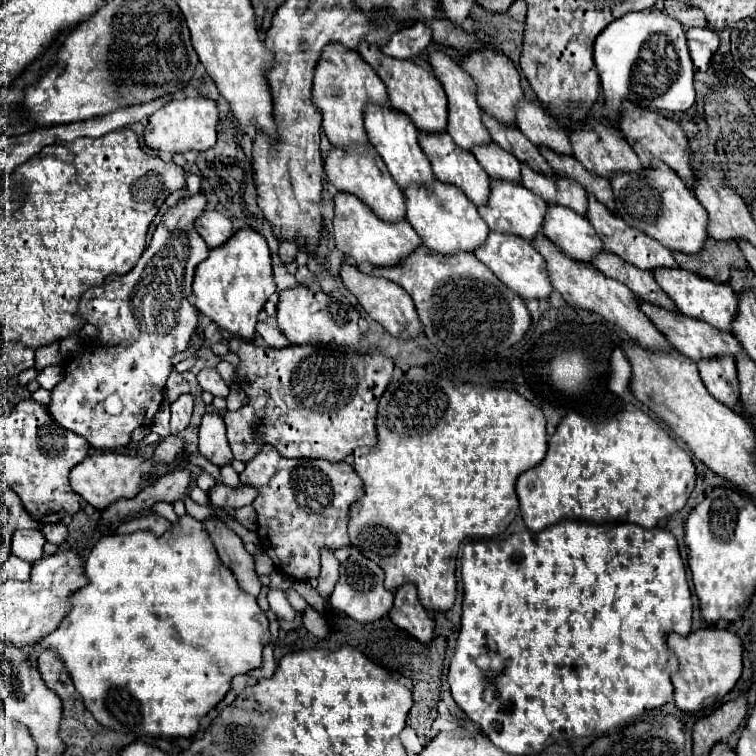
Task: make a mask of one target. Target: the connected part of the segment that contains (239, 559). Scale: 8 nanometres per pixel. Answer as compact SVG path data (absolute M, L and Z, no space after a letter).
M219 519L207 521L207 529L221 563L233 571L239 587L245 593L257 597L261 591L259 575L255 573L253 557L245 551L241 539L231 529L227 529Z

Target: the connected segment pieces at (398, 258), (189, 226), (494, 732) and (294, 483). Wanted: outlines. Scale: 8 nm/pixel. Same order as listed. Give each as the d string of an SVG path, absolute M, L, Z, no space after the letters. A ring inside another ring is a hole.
M337 193L333 199L335 199L333 219L335 247L347 257L351 255L357 263L369 261L375 267L397 267L421 245L421 237L417 235L417 231L413 231L413 227L407 221L385 223L377 219L373 211L359 203L359 199L353 195Z
M203 193L179 199L161 217L161 223L157 225L153 239L137 265L125 275L109 275L103 285L87 289L79 301L79 317L85 323L97 327L97 335L83 343L81 351L73 353L69 359L65 377L51 391L49 413L61 427L85 437L95 449L119 451L125 447L137 427L149 427L153 423L153 417L163 403L165 381L173 367L171 359L175 353L187 349L197 327L199 311L189 303L189 295L193 273L209 253L209 247L205 247L205 241L197 235L195 229L195 219L205 211L205 207L207 197ZM111 395L114 395L114 403L121 403L121 411L117 411L117 415L105 411L105 399Z
M561 521L539 533L521 531L507 539L481 539L475 543L465 543L461 555L461 581L463 581L463 603L461 631L457 637L457 649L449 665L449 687L455 703L467 713L469 719L481 725L483 733L495 743L497 749L509 755L535 755L543 753L559 739L575 737L601 737L613 727L631 725L641 721L653 709L669 703L673 699L671 675L677 673L677 659L667 647L667 635L677 633L681 637L691 631L691 591L687 585L687 575L677 549L677 541L669 531L663 529L643 529L639 525L585 525L581 521ZM486 655L490 659L487 672L477 667L476 659Z
M265 445L239 477L243 485L255 487L259 493L253 501L259 543L283 575L295 581L317 577L321 549L337 551L349 545L349 507L363 495L363 481L349 463L285 459L273 445Z

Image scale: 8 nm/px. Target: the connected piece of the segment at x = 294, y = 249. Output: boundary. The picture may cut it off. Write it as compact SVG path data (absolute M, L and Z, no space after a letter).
M293 241L282 242L279 246L279 258L281 263L287 265L294 261L298 252L298 245Z

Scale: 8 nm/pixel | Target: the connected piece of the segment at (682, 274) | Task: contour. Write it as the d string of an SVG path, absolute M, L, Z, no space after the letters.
M663 267L659 271L653 271L653 277L661 285L661 289L675 301L675 305L681 313L685 313L687 317L705 321L719 331L727 331L727 333L733 331L731 323L735 321L737 311L739 311L739 297L729 285L717 285L717 283L713 285L685 269L665 269Z

